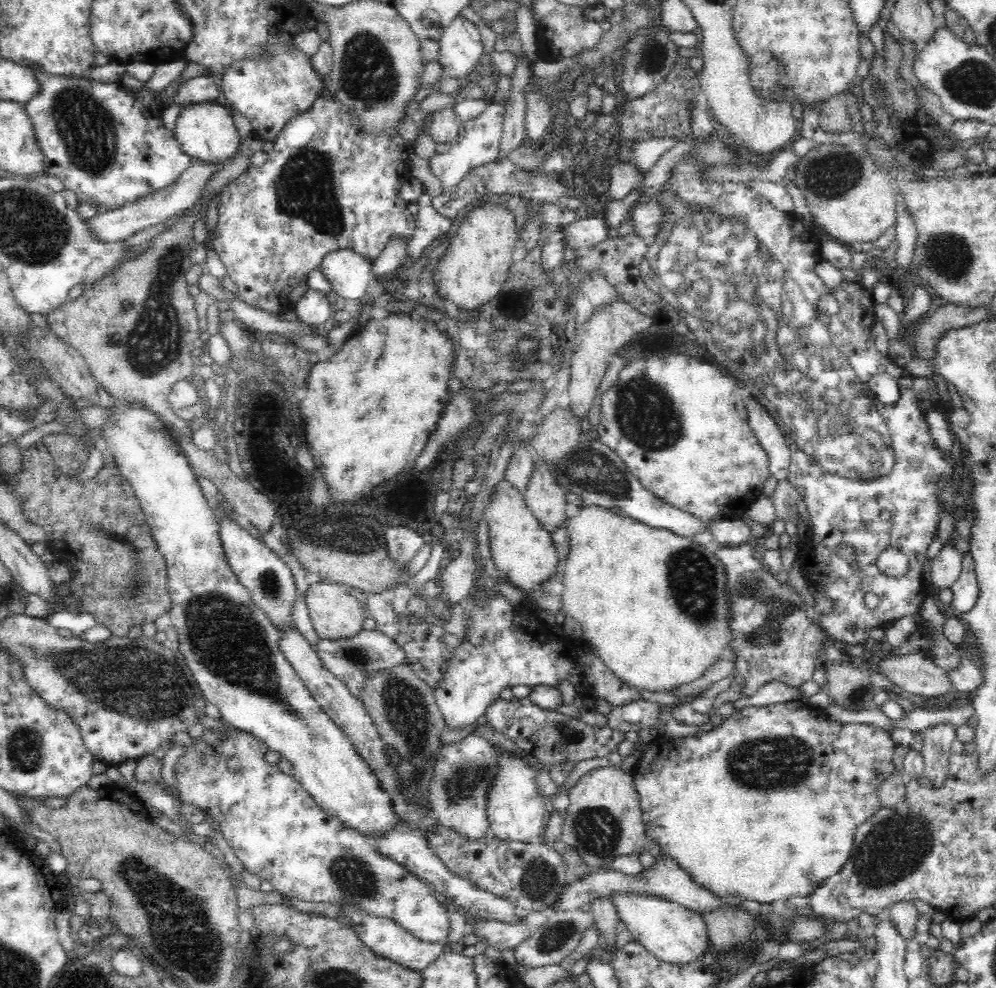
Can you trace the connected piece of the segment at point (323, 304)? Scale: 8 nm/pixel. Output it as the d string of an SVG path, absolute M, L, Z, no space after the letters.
M308 287L304 295L295 298L293 309L298 319L314 326L323 326L330 317L330 304L326 293Z

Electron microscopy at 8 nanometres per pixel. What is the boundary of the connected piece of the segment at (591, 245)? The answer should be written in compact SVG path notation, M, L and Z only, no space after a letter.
M589 216L587 219L570 223L564 233L567 233L566 243L568 245L576 250L587 252L594 250L602 242L606 242L609 231L610 226L606 219Z

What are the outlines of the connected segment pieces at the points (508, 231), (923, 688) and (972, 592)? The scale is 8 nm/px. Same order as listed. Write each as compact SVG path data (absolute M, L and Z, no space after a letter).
M486 205L457 222L455 237L432 268L432 288L440 299L450 300L460 310L474 310L493 300L509 273L514 245L518 240L512 213Z
M920 654L882 661L881 673L897 686L897 691L904 690L925 698L940 698L958 691L948 678L948 672Z
M966 552L962 554L960 576L951 586L953 592L953 601L950 604L952 613L959 615L970 612L978 600L979 590L973 556Z

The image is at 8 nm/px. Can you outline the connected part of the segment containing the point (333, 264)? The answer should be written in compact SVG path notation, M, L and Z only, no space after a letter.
M342 249L324 257L320 266L333 291L346 300L362 300L371 280L371 263L353 250Z

